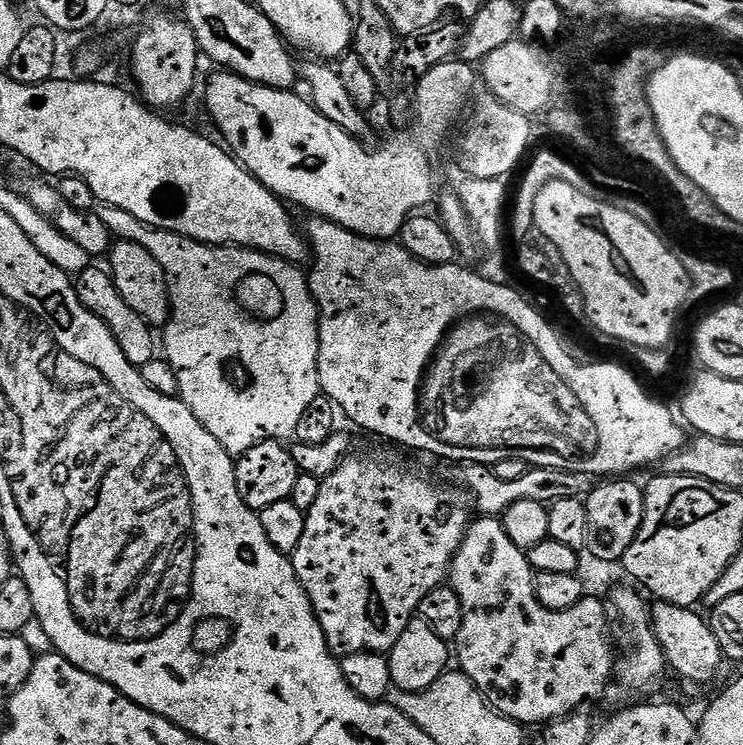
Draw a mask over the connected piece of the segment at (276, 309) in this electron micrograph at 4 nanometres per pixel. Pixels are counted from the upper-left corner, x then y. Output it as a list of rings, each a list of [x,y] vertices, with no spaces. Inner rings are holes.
[[[159,230],[145,231],[145,236],[139,237],[139,242],[143,248],[150,250],[150,254],[154,254],[154,258],[158,258],[158,262],[164,268],[164,274],[168,278],[168,293],[172,299],[172,314],[166,325],[166,331],[172,337],[168,340],[168,353],[166,359],[171,368],[175,368],[176,377],[180,383],[179,397],[184,401],[186,406],[192,408],[194,418],[198,418],[198,422],[202,422],[202,426],[206,426],[206,430],[210,430],[210,434],[214,434],[214,438],[218,438],[223,442],[224,449],[234,458],[239,458],[248,452],[254,446],[258,446],[267,440],[287,441],[289,438],[295,437],[298,430],[298,421],[302,419],[302,414],[306,410],[306,406],[310,406],[310,402],[314,402],[314,398],[321,395],[320,379],[318,378],[318,354],[320,353],[320,314],[316,311],[316,303],[312,297],[312,291],[308,289],[308,278],[297,265],[288,264],[285,260],[276,260],[273,256],[267,256],[265,252],[254,252],[251,248],[233,248],[231,246],[213,246],[210,244],[199,244],[196,240],[191,240],[185,236],[175,236],[172,232],[162,232]],[[193,296],[196,300],[204,300],[200,304],[200,337],[197,338],[196,344],[188,335],[191,334],[192,328],[188,324],[184,324],[191,314],[192,308],[186,301]]]

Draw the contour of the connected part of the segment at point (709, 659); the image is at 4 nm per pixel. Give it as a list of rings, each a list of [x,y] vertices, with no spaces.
[[[656,602],[650,608],[652,629],[664,651],[667,667],[672,668],[684,680],[692,684],[712,684],[720,667],[726,664],[723,650],[718,646],[718,638],[714,638],[714,630],[707,619],[696,613],[695,607],[683,608],[663,602]]]

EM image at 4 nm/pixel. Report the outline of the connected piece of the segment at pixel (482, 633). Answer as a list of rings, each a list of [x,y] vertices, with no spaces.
[[[476,518],[469,523],[468,533],[464,535],[464,541],[460,549],[456,551],[456,556],[452,559],[450,569],[450,587],[456,591],[458,598],[462,598],[462,630],[458,630],[454,641],[454,656],[460,659],[458,664],[459,671],[465,672],[470,678],[470,682],[474,682],[477,690],[484,695],[485,700],[492,705],[496,711],[502,713],[515,720],[517,724],[531,726],[531,724],[547,725],[549,722],[555,722],[561,718],[567,718],[580,708],[583,704],[588,704],[591,700],[596,700],[608,688],[608,683],[613,683],[614,669],[617,667],[618,660],[614,655],[614,636],[608,633],[608,616],[610,620],[610,612],[600,600],[591,600],[585,598],[578,602],[578,606],[574,606],[570,610],[562,610],[555,612],[554,610],[546,610],[542,606],[542,602],[538,602],[536,597],[536,581],[531,575],[528,576],[512,576],[512,555],[514,549],[510,538],[504,533],[503,523],[496,518]]]

